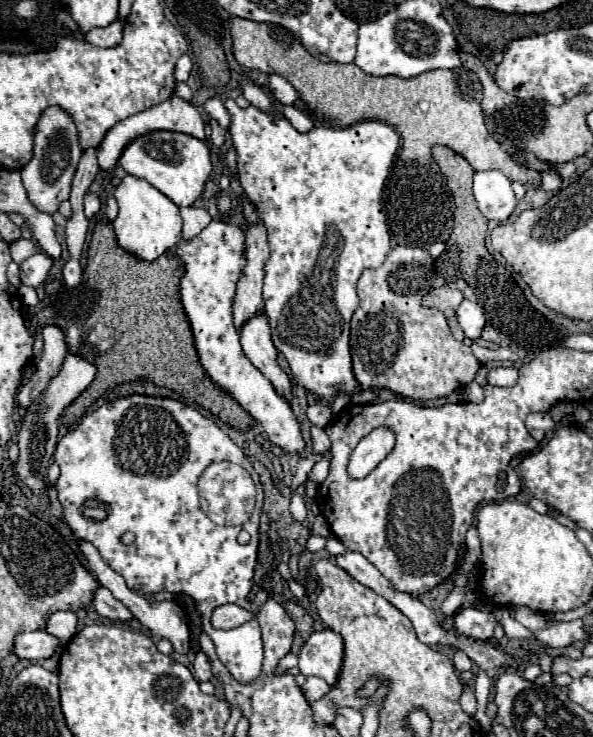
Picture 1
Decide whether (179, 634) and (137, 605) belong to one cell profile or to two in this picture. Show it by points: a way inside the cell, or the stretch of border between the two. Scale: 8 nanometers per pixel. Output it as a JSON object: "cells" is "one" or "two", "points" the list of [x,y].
{"cells":"one","points":[[157,618]]}

